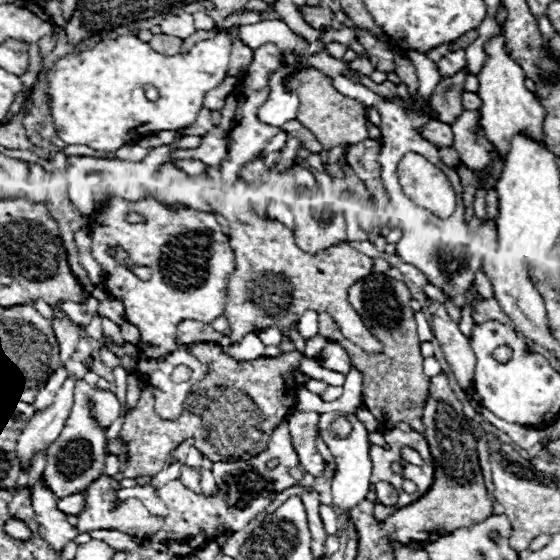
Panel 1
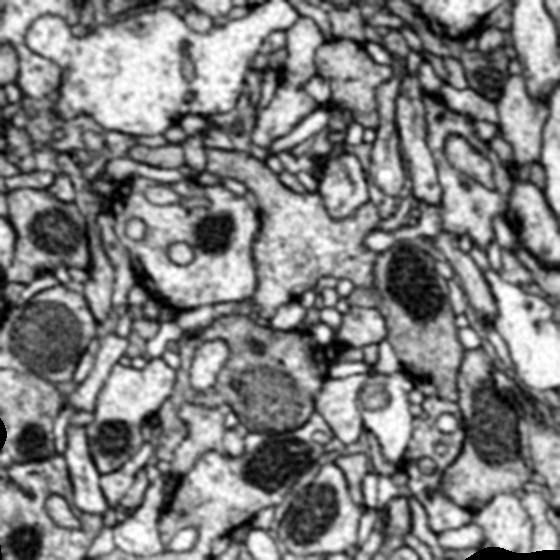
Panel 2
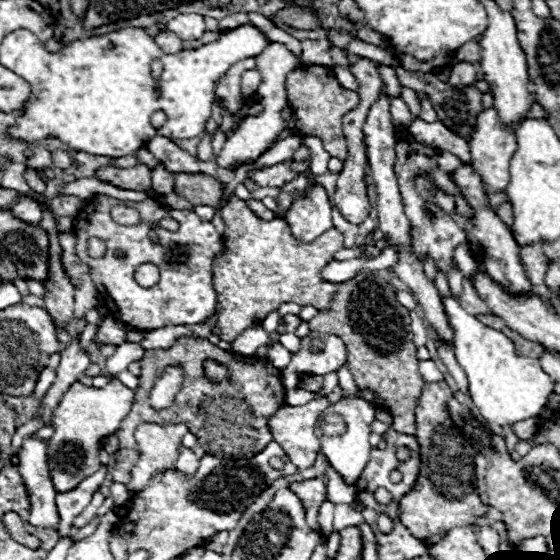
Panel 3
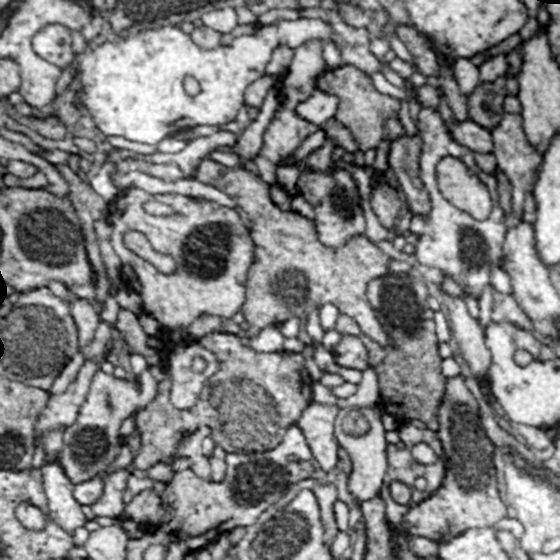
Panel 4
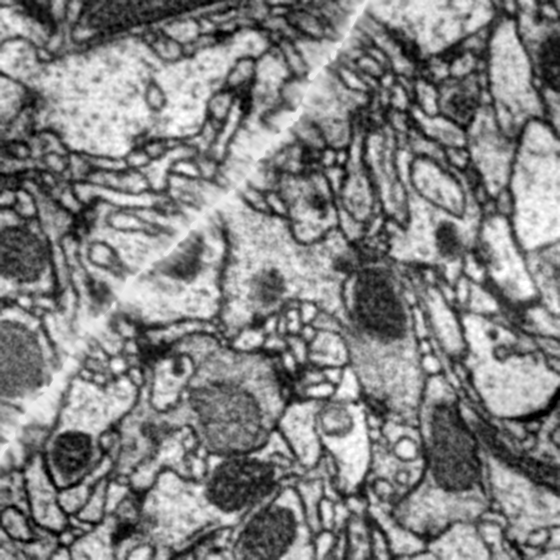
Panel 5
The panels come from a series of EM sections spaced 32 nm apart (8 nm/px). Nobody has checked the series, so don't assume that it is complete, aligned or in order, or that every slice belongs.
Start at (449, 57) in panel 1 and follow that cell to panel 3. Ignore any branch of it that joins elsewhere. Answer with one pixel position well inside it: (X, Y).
(464, 74)

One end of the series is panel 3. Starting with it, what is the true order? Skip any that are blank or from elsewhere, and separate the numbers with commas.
3, 2, 5, 4, 1

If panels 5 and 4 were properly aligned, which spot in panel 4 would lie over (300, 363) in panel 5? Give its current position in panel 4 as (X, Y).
(321, 365)

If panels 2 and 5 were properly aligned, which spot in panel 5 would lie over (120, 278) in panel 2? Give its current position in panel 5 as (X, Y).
(80, 302)

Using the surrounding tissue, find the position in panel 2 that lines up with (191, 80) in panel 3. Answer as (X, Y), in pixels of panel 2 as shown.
(221, 57)

